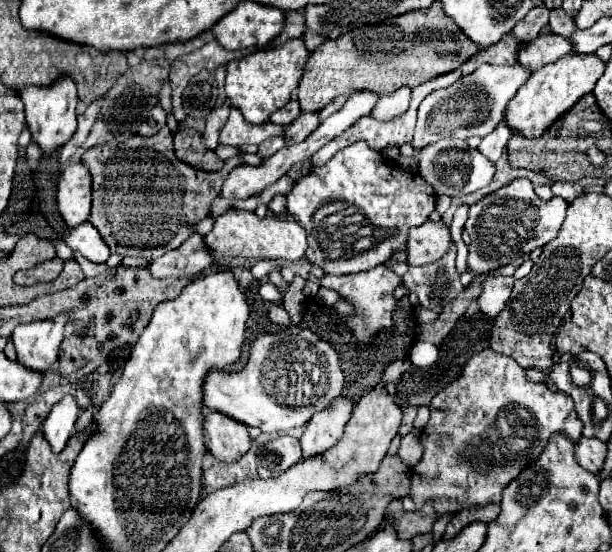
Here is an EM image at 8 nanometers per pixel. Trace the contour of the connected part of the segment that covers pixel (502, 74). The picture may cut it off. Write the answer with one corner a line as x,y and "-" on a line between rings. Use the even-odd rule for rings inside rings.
480,66
474,74
460,78
454,86
446,90
432,92
418,108
418,124
414,132
412,146
414,150
422,150
442,138
470,138
484,136
496,128
496,122
504,120
504,110
516,90
528,80
530,72
522,66
-
472,80
472,82
462,82

